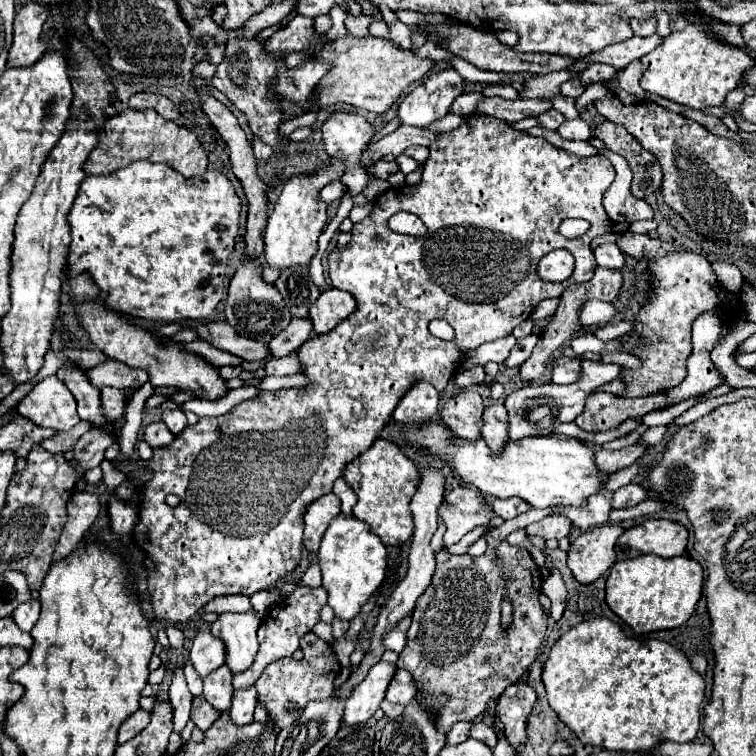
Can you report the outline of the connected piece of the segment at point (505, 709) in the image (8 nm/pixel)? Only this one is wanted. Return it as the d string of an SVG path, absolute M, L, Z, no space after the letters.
M516 683L504 691L498 699L496 715L504 725L504 735L512 747L524 745L526 737L526 719L530 715L532 705L536 703L536 693L526 683Z

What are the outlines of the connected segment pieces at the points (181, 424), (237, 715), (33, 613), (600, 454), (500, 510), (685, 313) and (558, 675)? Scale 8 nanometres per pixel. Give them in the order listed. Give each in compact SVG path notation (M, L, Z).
M166 409L166 411L164 411L164 423L166 423L166 427L168 427L172 433L180 433L180 431L188 425L186 415L184 415L182 409L174 409L174 411Z
M246 687L246 689L234 691L230 717L236 725L246 725L246 723L254 721L252 715L254 715L254 707L256 707L256 697L258 697L256 687Z
M32 599L32 601L20 603L20 607L16 607L16 611L12 613L12 619L22 631L30 631L38 621L38 615L40 615L40 601Z
M630 445L630 447L620 449L620 451L606 451L602 447L596 447L594 453L596 453L598 471L610 475L610 473L616 473L620 469L630 467L638 457L642 457L644 447L642 445Z
M496 499L494 503L492 503L492 507L494 507L494 511L496 511L496 515L500 515L502 519L514 519L516 515L520 515L520 513L526 513L530 507L528 507L528 503L524 503L524 501L520 501L520 499Z
M624 231L618 237L618 247L624 255L632 255L638 261L646 261L648 271L650 271L650 297L648 303L640 309L640 313L636 315L634 323L632 323L632 333L636 333L640 337L640 343L634 349L620 349L620 351L628 351L630 355L638 357L642 361L640 369L626 369L622 367L618 379L624 383L624 391L620 393L620 397L644 397L644 395L652 395L656 391L666 391L672 389L676 385L680 385L686 377L686 361L688 355L692 353L692 323L698 315L706 313L706 311L722 311L724 319L730 321L736 313L742 311L740 301L734 301L732 305L728 301L720 301L718 299L718 277L712 271L712 265L708 259L704 259L698 253L686 251L676 243L668 243L662 239L650 239L648 235L640 235L640 233L632 233L632 231Z
M606 617L578 623L554 643L542 667L542 683L546 687L548 705L556 711L558 719L582 743L592 747L648 753L664 741L688 743L700 729L700 709L704 703L706 683L702 675L692 671L686 655L658 639L626 637L622 629Z

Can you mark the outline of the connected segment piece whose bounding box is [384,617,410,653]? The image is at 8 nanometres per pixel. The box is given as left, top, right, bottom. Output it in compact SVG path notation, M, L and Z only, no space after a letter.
M408 617L408 619L402 619L402 623L396 625L396 627L392 629L392 633L388 633L388 635L384 637L386 649L392 649L392 651L400 653L400 651L404 649L404 645L406 645L406 631L408 631L408 627L410 627L410 617Z

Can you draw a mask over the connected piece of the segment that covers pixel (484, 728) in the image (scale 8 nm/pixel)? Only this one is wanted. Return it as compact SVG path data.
M474 723L472 731L470 731L470 737L474 737L474 739L478 739L478 741L486 743L488 747L494 747L494 745L496 745L496 741L498 741L498 737L496 737L494 729L492 729L492 727L488 727L486 723Z

